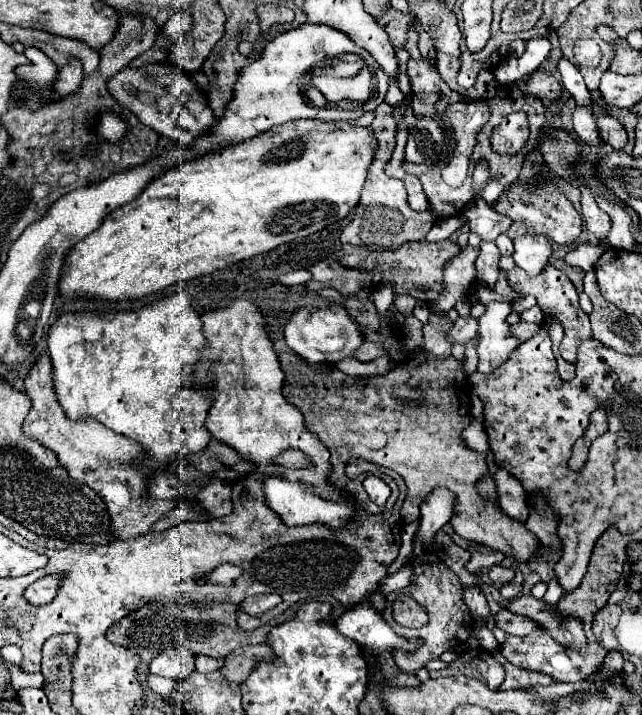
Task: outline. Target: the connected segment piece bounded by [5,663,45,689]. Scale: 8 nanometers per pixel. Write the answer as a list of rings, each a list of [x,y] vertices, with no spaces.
[[[5,663],[5,665],[7,665],[9,671],[11,671],[13,687],[15,687],[15,689],[21,689],[21,687],[41,687],[43,681],[45,681],[45,677],[43,677],[41,671],[39,671],[39,673],[23,673],[23,671],[15,669],[15,667],[9,665],[9,663]]]

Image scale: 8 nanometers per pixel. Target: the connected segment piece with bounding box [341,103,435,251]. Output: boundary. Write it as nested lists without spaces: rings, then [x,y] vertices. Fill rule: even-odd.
[[[381,103],[375,109],[375,119],[371,123],[371,129],[377,139],[377,151],[375,151],[373,163],[369,167],[367,181],[363,185],[359,205],[355,207],[357,219],[345,227],[345,231],[341,235],[341,243],[353,243],[353,245],[365,245],[371,249],[389,249],[391,251],[409,241],[423,241],[425,233],[433,227],[435,219],[433,219],[431,211],[423,211],[423,213],[413,211],[407,205],[407,193],[405,193],[403,181],[389,179],[385,175],[385,165],[389,163],[391,153],[395,149],[395,129],[397,129],[397,123],[391,117],[391,105]]]

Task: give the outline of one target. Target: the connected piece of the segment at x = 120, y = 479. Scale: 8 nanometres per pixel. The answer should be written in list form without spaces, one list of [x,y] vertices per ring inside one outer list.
[[[47,355],[39,357],[37,365],[27,375],[25,385],[27,385],[27,395],[33,401],[33,407],[23,423],[23,433],[27,437],[35,437],[35,441],[51,449],[73,479],[83,481],[103,497],[111,517],[111,529],[109,529],[111,537],[121,541],[141,537],[151,529],[151,525],[161,515],[165,515],[169,509],[175,507],[173,501],[147,499],[147,479],[135,469],[129,469],[123,465],[127,461],[143,459],[143,447],[139,443],[109,431],[107,427],[103,427],[93,419],[71,421],[63,413],[63,407],[59,405],[59,399],[53,387],[53,367]]]

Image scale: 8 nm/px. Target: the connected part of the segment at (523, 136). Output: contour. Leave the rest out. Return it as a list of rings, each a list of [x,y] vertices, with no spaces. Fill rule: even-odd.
[[[511,113],[497,125],[491,133],[491,147],[495,153],[513,153],[519,151],[529,135],[527,115],[525,113]]]

